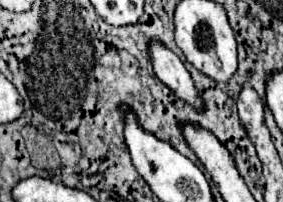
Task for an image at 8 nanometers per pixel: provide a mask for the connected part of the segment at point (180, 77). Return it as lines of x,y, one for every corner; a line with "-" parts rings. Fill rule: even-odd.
151,38
151,42
149,42
149,60
153,64
155,76
163,84
167,84
181,100
193,104
199,110
203,108
203,102
197,96
197,90
193,86
191,74
187,72
185,64
179,60
179,56
173,50
169,50
163,42

